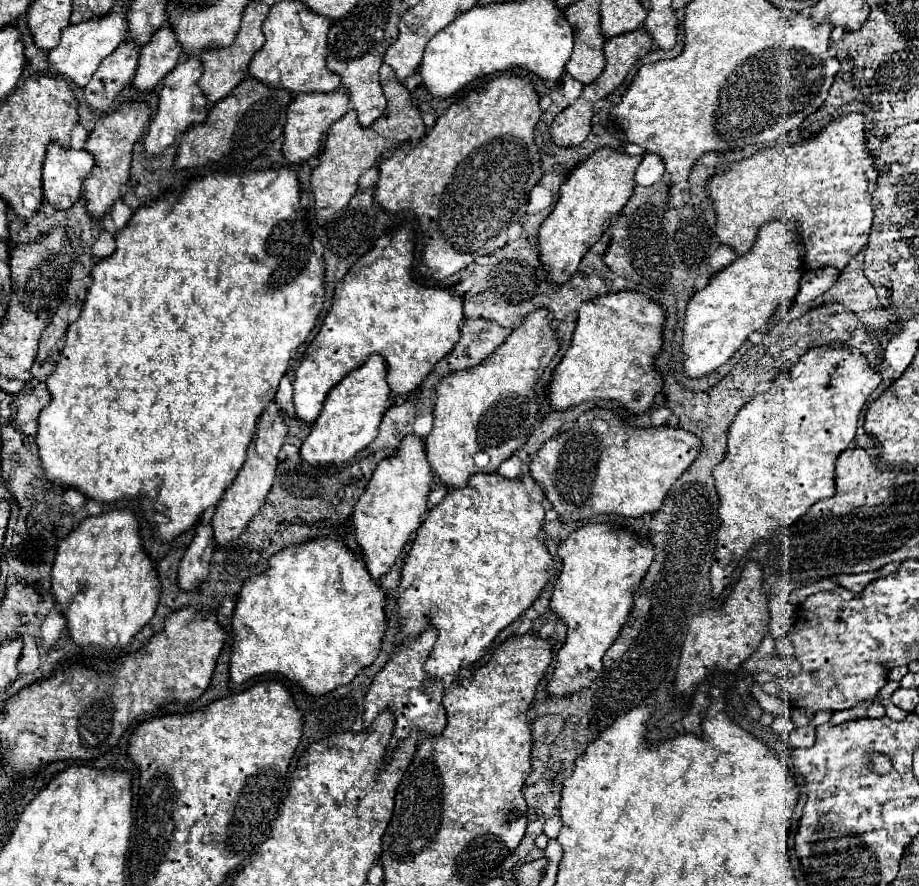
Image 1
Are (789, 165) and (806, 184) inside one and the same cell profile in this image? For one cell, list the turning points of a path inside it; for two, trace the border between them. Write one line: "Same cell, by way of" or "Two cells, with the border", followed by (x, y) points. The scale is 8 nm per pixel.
Same cell, by way of (792, 182)

